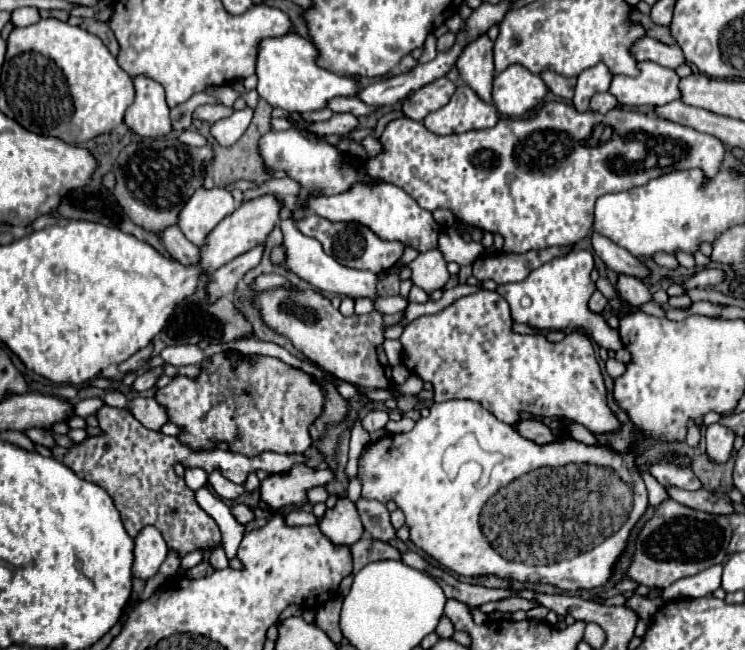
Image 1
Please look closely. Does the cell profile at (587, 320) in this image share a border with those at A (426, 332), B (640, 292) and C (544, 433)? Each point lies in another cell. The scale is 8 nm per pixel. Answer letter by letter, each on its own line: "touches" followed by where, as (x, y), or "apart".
A: touches (507, 303)
B: apart
C: apart

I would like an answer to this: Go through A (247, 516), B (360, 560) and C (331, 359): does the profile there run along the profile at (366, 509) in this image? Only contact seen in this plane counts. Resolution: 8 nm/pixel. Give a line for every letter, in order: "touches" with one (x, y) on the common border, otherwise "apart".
A: apart
B: touches (375, 538)
C: apart

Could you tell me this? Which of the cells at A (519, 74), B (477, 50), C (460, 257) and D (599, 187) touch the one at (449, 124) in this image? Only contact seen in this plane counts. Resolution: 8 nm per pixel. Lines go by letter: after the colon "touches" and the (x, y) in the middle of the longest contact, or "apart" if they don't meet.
A: touches (495, 108)
B: touches (476, 93)
C: apart
D: touches (457, 132)

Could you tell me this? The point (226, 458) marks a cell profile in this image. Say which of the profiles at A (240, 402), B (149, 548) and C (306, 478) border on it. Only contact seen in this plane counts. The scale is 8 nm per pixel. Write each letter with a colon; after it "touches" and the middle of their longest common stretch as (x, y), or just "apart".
A: touches (265, 451)
B: touches (159, 531)
C: touches (285, 471)

